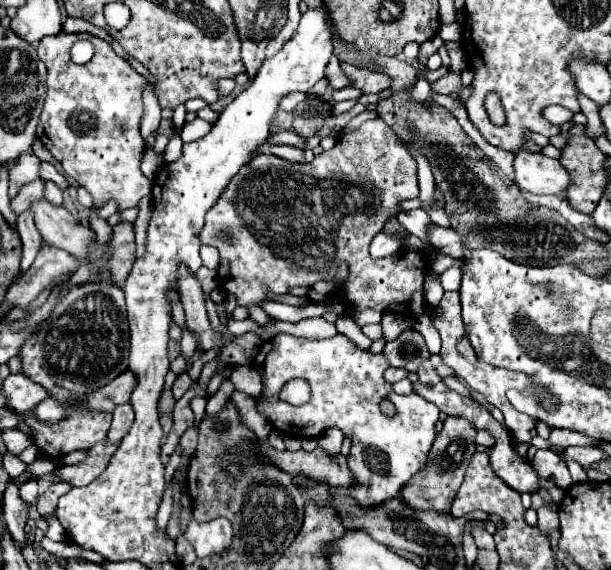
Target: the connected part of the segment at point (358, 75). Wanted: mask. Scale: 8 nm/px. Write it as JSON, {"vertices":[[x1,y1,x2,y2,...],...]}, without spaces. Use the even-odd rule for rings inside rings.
{"vertices":[[341,63,341,69,343,73,349,77,351,81,351,87,355,89,361,89,365,95,367,93,381,93,389,87,391,79,385,77,383,73,373,73,369,69,357,69,353,65,347,65,347,63]]}

